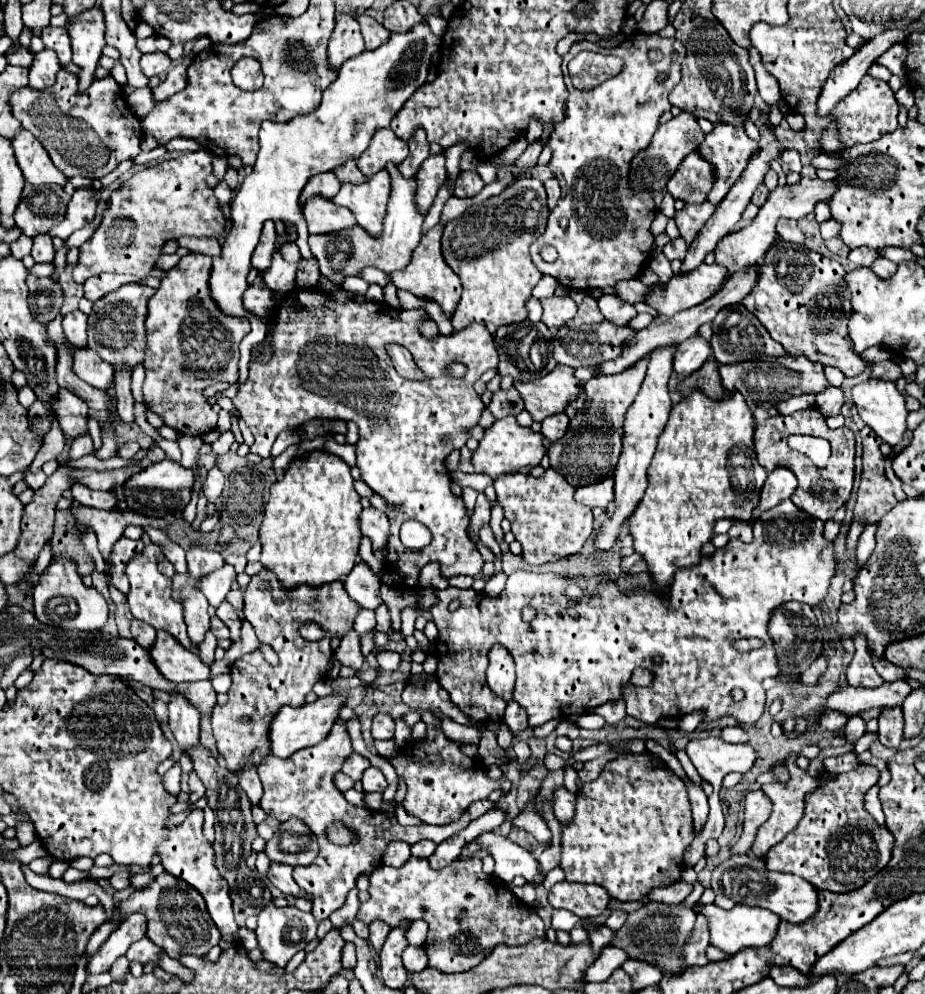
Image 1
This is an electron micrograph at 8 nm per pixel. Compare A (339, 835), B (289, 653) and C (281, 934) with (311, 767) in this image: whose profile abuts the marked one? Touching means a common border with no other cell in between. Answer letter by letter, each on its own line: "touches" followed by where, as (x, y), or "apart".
A: touches (347, 828)
B: touches (263, 758)
C: touches (314, 918)

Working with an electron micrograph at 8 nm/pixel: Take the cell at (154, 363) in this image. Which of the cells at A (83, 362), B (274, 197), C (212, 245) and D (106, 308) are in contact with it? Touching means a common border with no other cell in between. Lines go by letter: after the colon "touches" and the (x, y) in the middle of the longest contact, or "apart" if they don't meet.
A: apart
B: touches (213, 301)
C: touches (201, 252)
D: touches (145, 327)

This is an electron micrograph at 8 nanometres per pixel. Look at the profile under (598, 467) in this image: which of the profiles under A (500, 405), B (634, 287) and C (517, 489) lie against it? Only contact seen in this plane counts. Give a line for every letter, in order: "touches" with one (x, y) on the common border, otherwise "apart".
A: apart
B: apart
C: touches (563, 476)

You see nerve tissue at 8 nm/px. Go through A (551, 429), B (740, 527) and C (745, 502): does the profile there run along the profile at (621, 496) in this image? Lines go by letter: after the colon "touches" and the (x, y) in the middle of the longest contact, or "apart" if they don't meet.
A: apart
B: apart
C: touches (650, 464)

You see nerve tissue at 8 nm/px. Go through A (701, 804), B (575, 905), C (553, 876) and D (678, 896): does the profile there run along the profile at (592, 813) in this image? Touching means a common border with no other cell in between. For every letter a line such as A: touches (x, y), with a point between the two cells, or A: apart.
A: touches (690, 811)
B: touches (591, 883)
C: touches (563, 871)
D: touches (661, 885)

